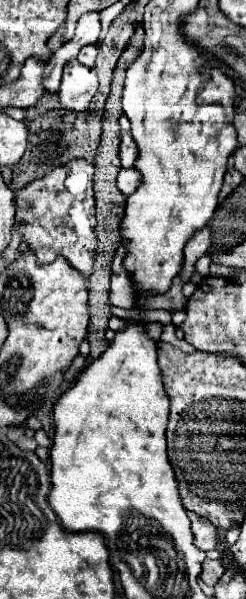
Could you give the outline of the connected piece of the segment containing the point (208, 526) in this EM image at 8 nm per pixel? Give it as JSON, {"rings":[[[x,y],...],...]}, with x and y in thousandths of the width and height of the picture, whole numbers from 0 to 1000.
{"rings":[[[764,856],[764,863],[780,870],[780,890],[789,890],[797,913],[821,917],[821,920],[878,917],[878,910],[886,910],[886,883],[837,863],[813,863],[797,856]]]}

